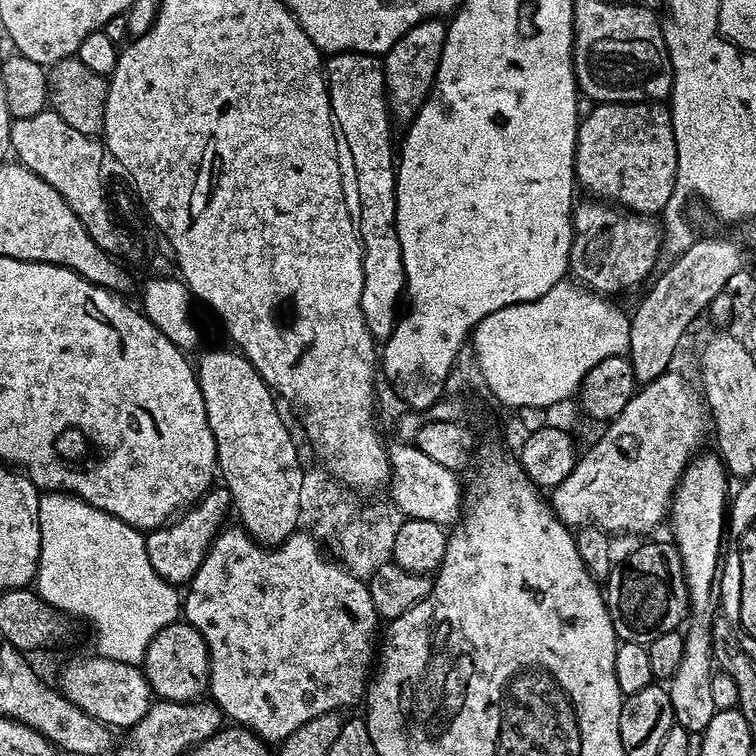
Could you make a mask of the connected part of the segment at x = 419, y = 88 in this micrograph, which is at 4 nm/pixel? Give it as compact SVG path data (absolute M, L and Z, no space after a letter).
M443 19L423 20L410 26L410 30L406 30L406 34L402 34L402 38L398 38L398 42L394 42L394 46L390 46L390 50L383 53L384 85L388 91L388 106L391 115L397 121L398 119L404 120L403 122L411 121L424 99L430 94L438 74L438 62L442 58L442 46L447 33Z

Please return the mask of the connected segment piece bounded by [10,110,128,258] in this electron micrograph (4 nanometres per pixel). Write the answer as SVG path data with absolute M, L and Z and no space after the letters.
M45 110L30 118L13 119L10 130L10 142L15 159L30 169L38 178L50 182L62 198L78 214L82 226L110 255L119 258L128 248L128 240L124 240L124 232L116 228L116 220L108 216L108 204L104 204L104 192L100 192L100 151L105 148L99 139L78 134L74 126L66 126L59 114Z

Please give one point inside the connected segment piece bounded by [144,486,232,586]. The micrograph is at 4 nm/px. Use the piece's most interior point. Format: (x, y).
(176, 549)

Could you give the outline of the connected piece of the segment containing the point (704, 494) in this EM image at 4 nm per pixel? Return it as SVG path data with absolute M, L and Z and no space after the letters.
M697 455L688 461L676 482L670 505L672 540L676 543L676 552L684 567L688 604L696 609L692 612L692 625L688 633L683 633L680 659L676 662L675 672L667 681L666 691L673 721L689 734L703 732L714 711L710 702L710 682L714 675L711 654L714 632L708 629L708 616L700 608L708 607L712 600L714 602L714 585L718 580L718 565L722 560L722 545L726 540L726 505L730 500L730 492L724 489L726 469L719 455L711 455Z

